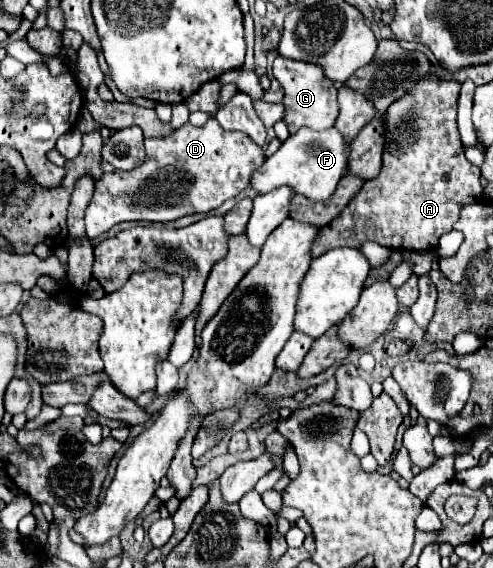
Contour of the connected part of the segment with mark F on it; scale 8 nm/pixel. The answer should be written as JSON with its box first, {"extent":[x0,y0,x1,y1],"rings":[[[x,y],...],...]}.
{"extent":[251,127,347,201],"rings":[[[335,127],[325,131],[311,131],[301,129],[293,135],[289,135],[281,147],[265,159],[265,163],[251,173],[251,189],[257,195],[269,193],[277,187],[291,187],[293,193],[299,193],[307,197],[309,201],[327,201],[333,195],[333,189],[337,187],[337,181],[347,173],[347,147],[341,137],[341,133],[335,131]]]}

